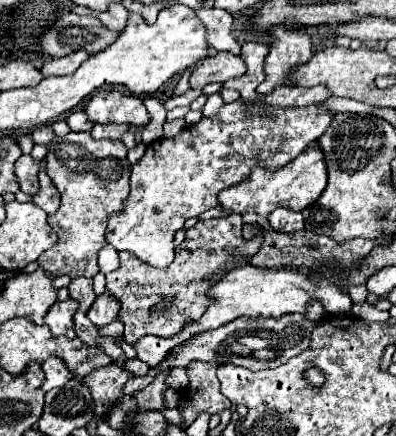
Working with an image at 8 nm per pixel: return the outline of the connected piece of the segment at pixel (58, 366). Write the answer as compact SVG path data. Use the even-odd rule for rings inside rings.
M54 355L42 363L42 371L44 371L46 379L44 379L44 383L42 383L40 389L42 389L44 393L48 393L48 391L54 389L54 387L62 387L62 385L72 377L72 373L70 373L68 367L64 365L64 361Z

